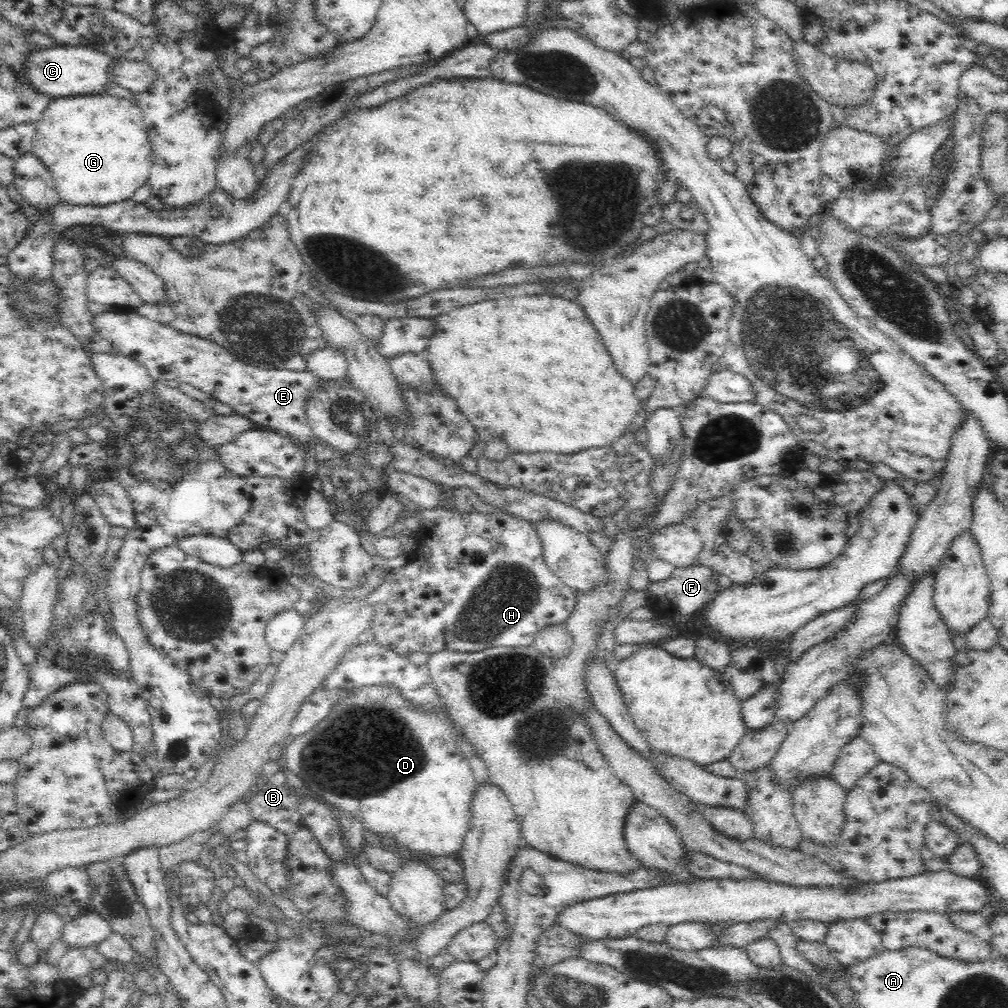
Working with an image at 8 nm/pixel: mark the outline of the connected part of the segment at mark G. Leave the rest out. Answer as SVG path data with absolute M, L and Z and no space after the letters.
M117 91L110 94L104 93L100 96L76 96L68 98L56 98L48 107L44 109L41 119L35 125L35 138L32 141L31 152L41 160L41 164L50 172L52 180L55 184L55 189L60 199L60 203L66 203L81 207L105 207L111 204L116 204L125 200L136 198L132 194L138 193L141 186L144 186L149 179L150 172L153 166L153 150L148 136L148 129L143 121L143 112L136 105L135 98L119 93Z

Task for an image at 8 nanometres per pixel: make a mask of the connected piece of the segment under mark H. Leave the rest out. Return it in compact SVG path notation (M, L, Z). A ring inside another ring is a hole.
M450 488L443 490L442 501L438 508L418 510L422 518L421 526L408 534L413 544L407 555L400 562L391 565L381 580L369 588L369 595L365 599L373 606L374 616L367 638L380 643L382 647L392 648L400 656L422 659L442 651L468 653L493 647L533 647L537 632L547 626L565 623L569 619L577 603L576 592L565 586L547 567L542 542L533 524L510 514L458 512L452 506Z

